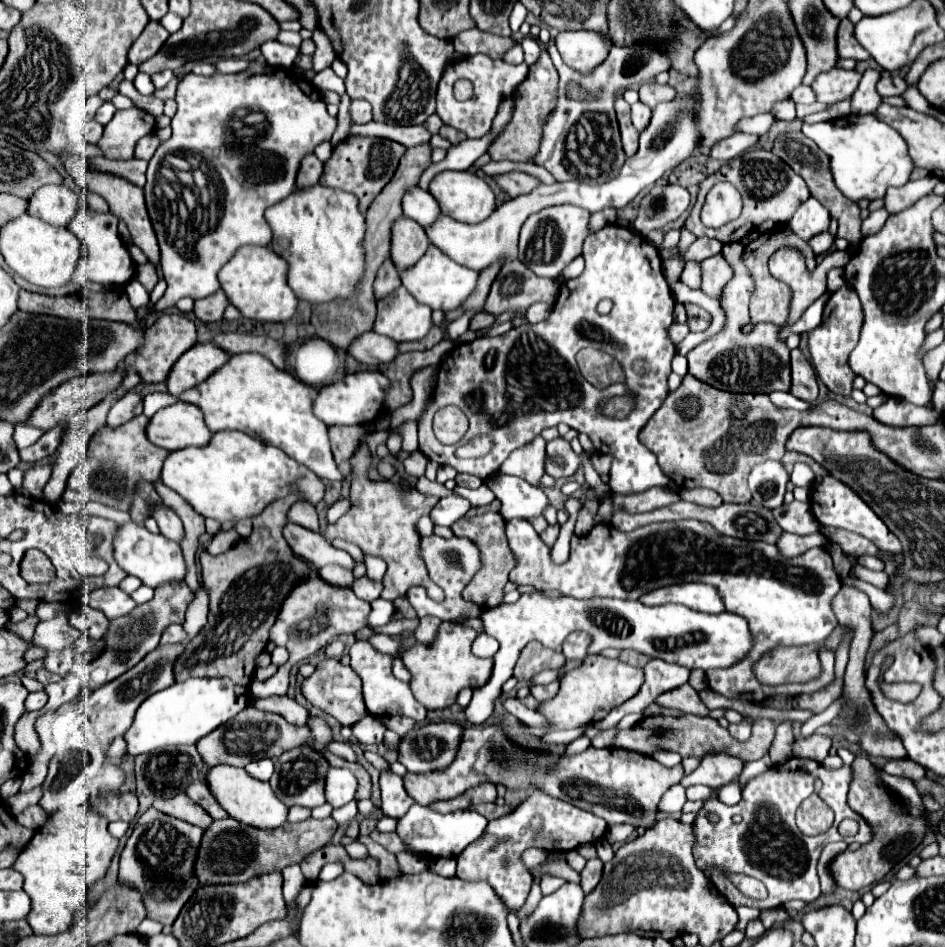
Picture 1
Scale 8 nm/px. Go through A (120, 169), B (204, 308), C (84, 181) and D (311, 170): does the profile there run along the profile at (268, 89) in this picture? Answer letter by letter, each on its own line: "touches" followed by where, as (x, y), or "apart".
A: touches (146, 175)
B: touches (208, 295)
C: touches (152, 226)
D: touches (299, 168)

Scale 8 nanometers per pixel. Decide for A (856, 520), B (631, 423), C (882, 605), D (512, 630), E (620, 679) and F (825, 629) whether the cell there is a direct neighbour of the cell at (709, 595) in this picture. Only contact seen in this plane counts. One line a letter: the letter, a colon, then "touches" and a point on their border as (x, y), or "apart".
A: apart
B: apart
C: apart
D: touches (680, 604)
E: apart
F: touches (690, 582)

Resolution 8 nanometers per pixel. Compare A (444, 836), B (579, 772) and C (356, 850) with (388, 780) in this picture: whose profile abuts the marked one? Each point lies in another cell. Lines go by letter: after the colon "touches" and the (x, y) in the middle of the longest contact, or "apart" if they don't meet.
A: touches (407, 810)
B: touches (407, 791)
C: apart

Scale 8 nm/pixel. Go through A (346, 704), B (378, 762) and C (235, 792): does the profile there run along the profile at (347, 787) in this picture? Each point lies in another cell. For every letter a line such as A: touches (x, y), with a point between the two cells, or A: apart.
A: apart
B: apart
C: apart

